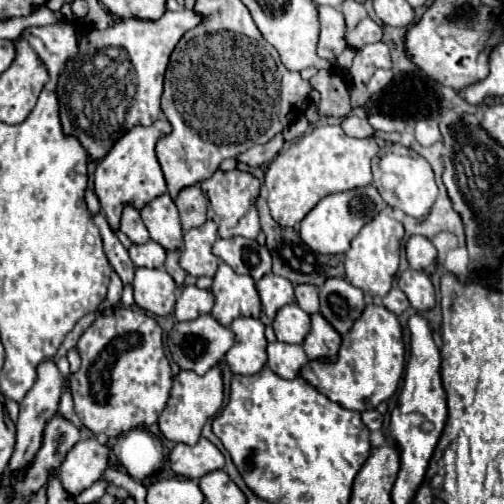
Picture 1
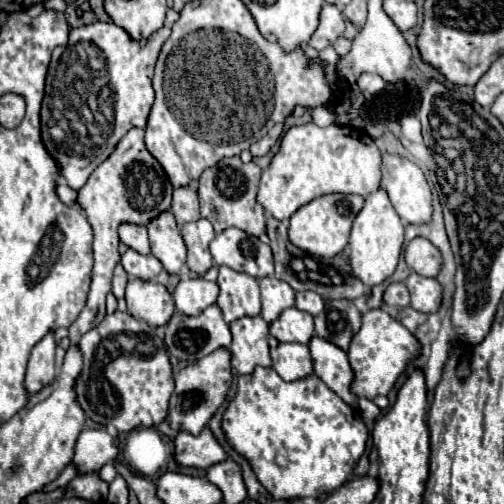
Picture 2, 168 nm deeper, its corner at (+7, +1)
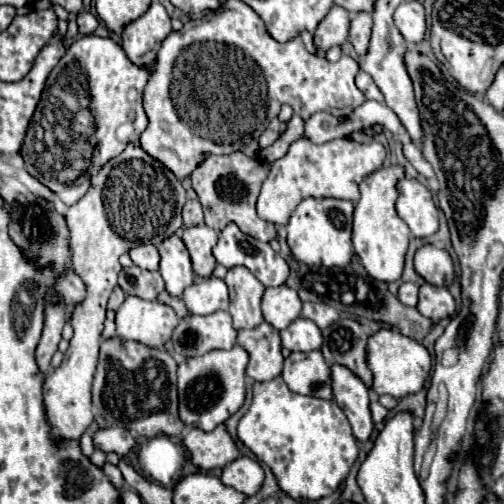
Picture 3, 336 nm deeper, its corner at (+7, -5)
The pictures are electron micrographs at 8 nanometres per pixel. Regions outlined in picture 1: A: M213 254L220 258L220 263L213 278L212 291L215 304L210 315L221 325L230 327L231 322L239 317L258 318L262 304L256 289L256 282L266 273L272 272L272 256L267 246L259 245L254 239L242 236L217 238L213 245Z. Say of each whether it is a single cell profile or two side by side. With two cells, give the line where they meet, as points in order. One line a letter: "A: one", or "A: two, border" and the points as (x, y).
A: two, border (221, 261), (226, 262), (239, 274), (249, 274), (256, 281)

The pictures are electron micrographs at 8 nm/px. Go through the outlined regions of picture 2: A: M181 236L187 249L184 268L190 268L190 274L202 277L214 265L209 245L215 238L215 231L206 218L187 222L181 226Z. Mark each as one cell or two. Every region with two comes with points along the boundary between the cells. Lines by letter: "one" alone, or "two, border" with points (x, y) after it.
A: one

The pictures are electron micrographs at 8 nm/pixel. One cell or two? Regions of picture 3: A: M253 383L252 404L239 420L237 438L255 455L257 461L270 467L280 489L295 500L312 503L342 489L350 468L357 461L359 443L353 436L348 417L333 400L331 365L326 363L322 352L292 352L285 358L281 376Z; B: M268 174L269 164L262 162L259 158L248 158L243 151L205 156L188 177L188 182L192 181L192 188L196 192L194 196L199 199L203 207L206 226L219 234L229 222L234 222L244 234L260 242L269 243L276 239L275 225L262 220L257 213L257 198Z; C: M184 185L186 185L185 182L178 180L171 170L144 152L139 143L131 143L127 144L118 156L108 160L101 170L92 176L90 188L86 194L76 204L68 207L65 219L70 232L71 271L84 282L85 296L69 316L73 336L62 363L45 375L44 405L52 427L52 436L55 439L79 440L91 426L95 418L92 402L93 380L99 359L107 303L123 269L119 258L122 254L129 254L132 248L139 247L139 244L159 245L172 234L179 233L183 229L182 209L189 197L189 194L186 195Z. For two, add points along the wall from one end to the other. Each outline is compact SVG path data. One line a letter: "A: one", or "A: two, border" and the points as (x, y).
A: two, border (281, 376), (287, 386), (295, 393), (332, 400)
B: one
C: one

